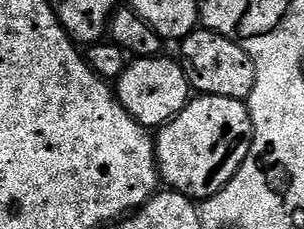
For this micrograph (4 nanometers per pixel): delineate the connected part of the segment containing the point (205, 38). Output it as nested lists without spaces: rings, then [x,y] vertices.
[[[198,29],[180,40],[179,47],[181,47],[181,55],[179,54],[181,68],[185,71],[190,88],[198,96],[214,95],[248,100],[255,89],[257,70],[251,57],[236,41],[208,29]]]

